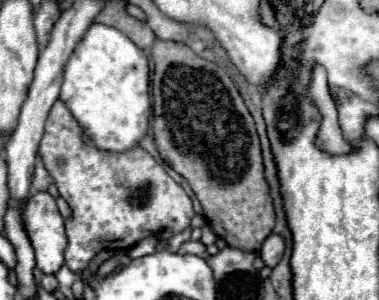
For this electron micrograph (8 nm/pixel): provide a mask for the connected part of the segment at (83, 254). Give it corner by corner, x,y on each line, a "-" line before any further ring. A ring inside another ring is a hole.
61,99
55,101
55,105
49,111
49,117
45,123
45,133
39,143
39,153
45,163
45,169
55,179
59,195
69,203
69,207
73,211
73,219
69,219
65,223
69,247
65,251
64,259
65,265
75,273
85,269
89,265
89,261
93,259
93,255
99,253
101,249
107,249
107,247
129,249
137,241
141,241
149,235
159,235
165,229
171,229
173,233
181,233
183,229
187,229
191,225
191,217
193,217
191,197
185,193
185,189
181,185
177,185
167,175
167,171
141,145
135,145
133,149
123,151
123,153
101,151
93,145
87,145
83,139
81,125
73,119
73,115
69,113
69,109
65,107
65,103

